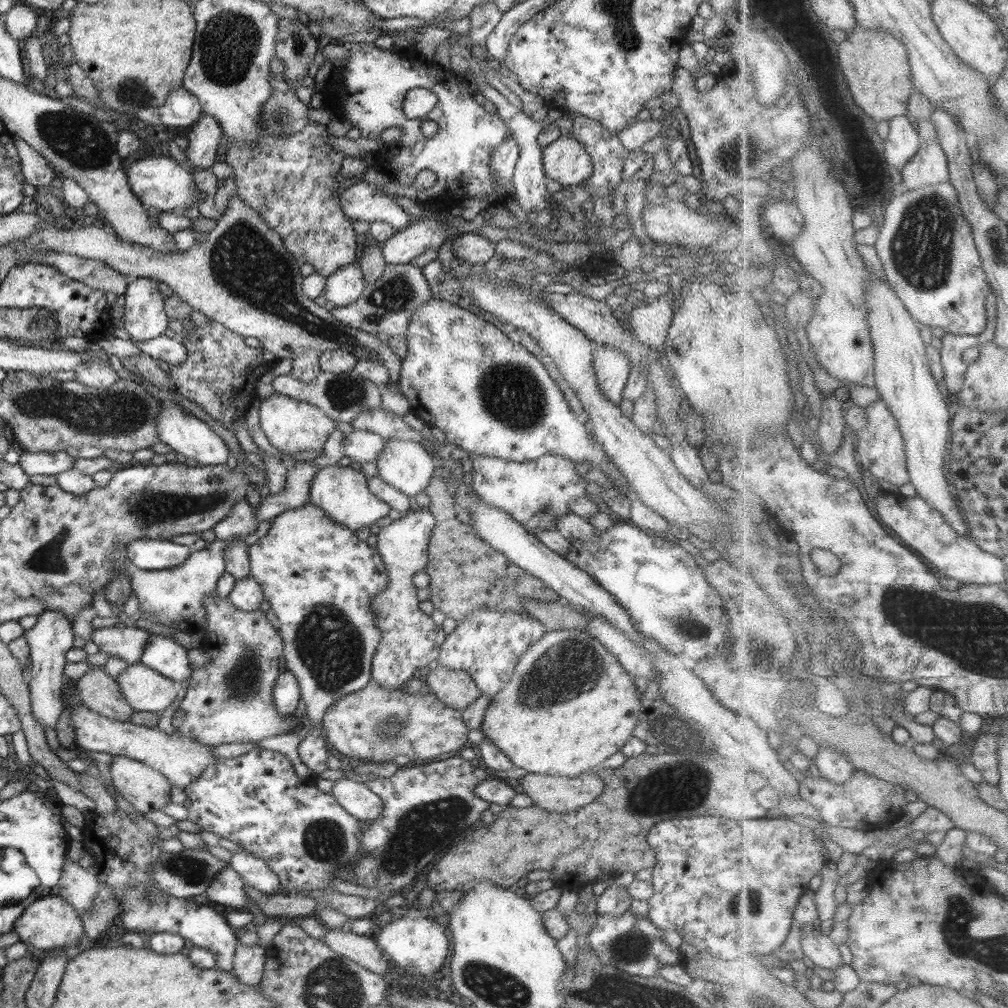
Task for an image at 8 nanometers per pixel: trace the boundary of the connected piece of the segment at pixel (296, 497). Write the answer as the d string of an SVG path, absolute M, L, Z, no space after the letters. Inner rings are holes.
M297 461L287 470L287 481L284 490L278 494L270 494L262 500L255 511L257 524L278 516L285 510L304 506L309 502L310 487L313 478L319 471L319 466L310 461Z

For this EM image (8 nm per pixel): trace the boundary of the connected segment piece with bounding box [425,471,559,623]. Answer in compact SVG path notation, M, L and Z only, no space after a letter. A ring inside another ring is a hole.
M436 471L425 493L430 497L430 512L435 518L427 553L429 556L425 571L432 579L430 599L434 607L448 618L460 621L474 611L488 609L498 613L524 613L522 599L534 599L552 603L558 601L558 594L544 585L544 582L508 560L500 551L486 545L472 524L462 523L456 518L457 508L442 474Z

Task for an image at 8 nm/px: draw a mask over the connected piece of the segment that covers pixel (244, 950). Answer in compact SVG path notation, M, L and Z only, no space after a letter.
M238 941L231 972L242 984L256 985L261 982L266 951L259 944L245 945Z

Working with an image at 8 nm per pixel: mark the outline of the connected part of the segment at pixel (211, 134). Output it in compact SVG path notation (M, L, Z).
M206 113L202 114L198 123L191 129L187 137L188 148L185 152L194 167L189 170L193 174L194 169L209 169L217 162L218 146L224 134L220 124Z

